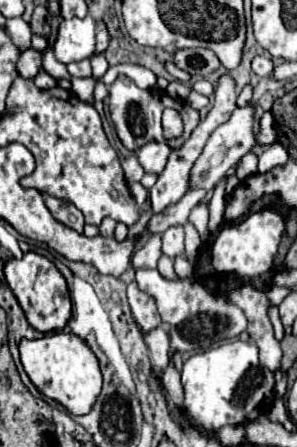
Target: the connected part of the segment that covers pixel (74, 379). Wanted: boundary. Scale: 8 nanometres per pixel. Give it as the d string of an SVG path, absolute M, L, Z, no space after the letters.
M58 331L46 333L40 339L20 341L18 347L24 371L42 395L62 403L68 411L76 415L84 415L92 409L102 387L102 373L96 355L80 337L70 331Z

